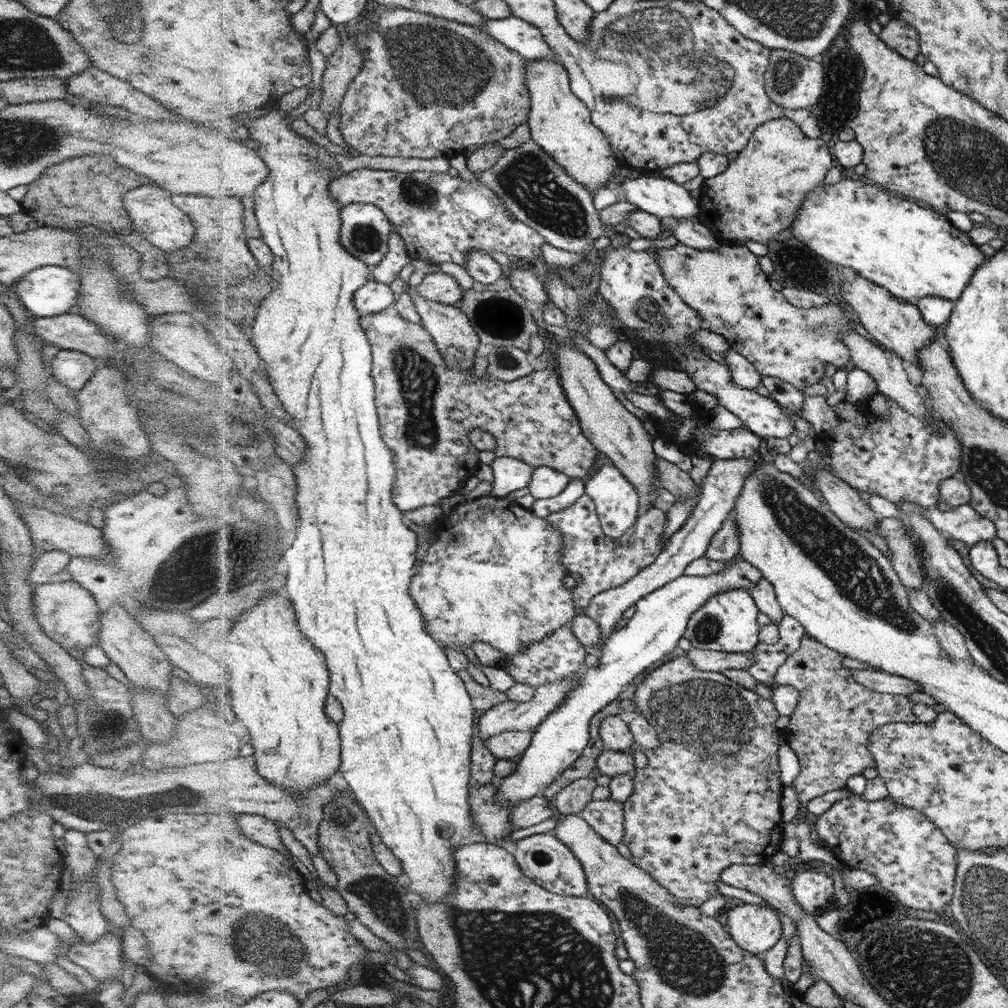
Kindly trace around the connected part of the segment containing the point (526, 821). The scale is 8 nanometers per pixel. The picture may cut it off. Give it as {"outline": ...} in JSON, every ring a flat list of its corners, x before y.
{"outline":[[543,795,521,801,518,806,510,811,511,826,514,829,528,828,528,826,534,826,534,824,540,824,543,820,548,820,554,814,550,809,550,799]]}

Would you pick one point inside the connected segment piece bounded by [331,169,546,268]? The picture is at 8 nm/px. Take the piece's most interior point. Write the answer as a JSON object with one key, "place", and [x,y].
{"place":[442,218]}

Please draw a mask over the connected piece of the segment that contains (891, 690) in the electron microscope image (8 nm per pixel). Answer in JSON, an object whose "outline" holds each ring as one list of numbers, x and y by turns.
{"outline":[[852,670,852,675,854,678,858,678,858,681,862,682,864,686,881,693,908,697,921,690,921,686,915,680,894,674,872,672,872,670]]}

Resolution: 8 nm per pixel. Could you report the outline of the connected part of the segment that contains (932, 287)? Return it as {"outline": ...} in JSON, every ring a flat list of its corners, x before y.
{"outline":[[843,178,834,186,820,183,814,191,809,192,789,230,828,262,857,272,870,282,886,287,894,296,913,303,927,296,957,302,977,268,989,258,989,250,976,246,966,232,956,230,946,216,934,212,934,209,920,208,911,201,900,200,900,196,894,198,887,192,876,190,874,186]]}

